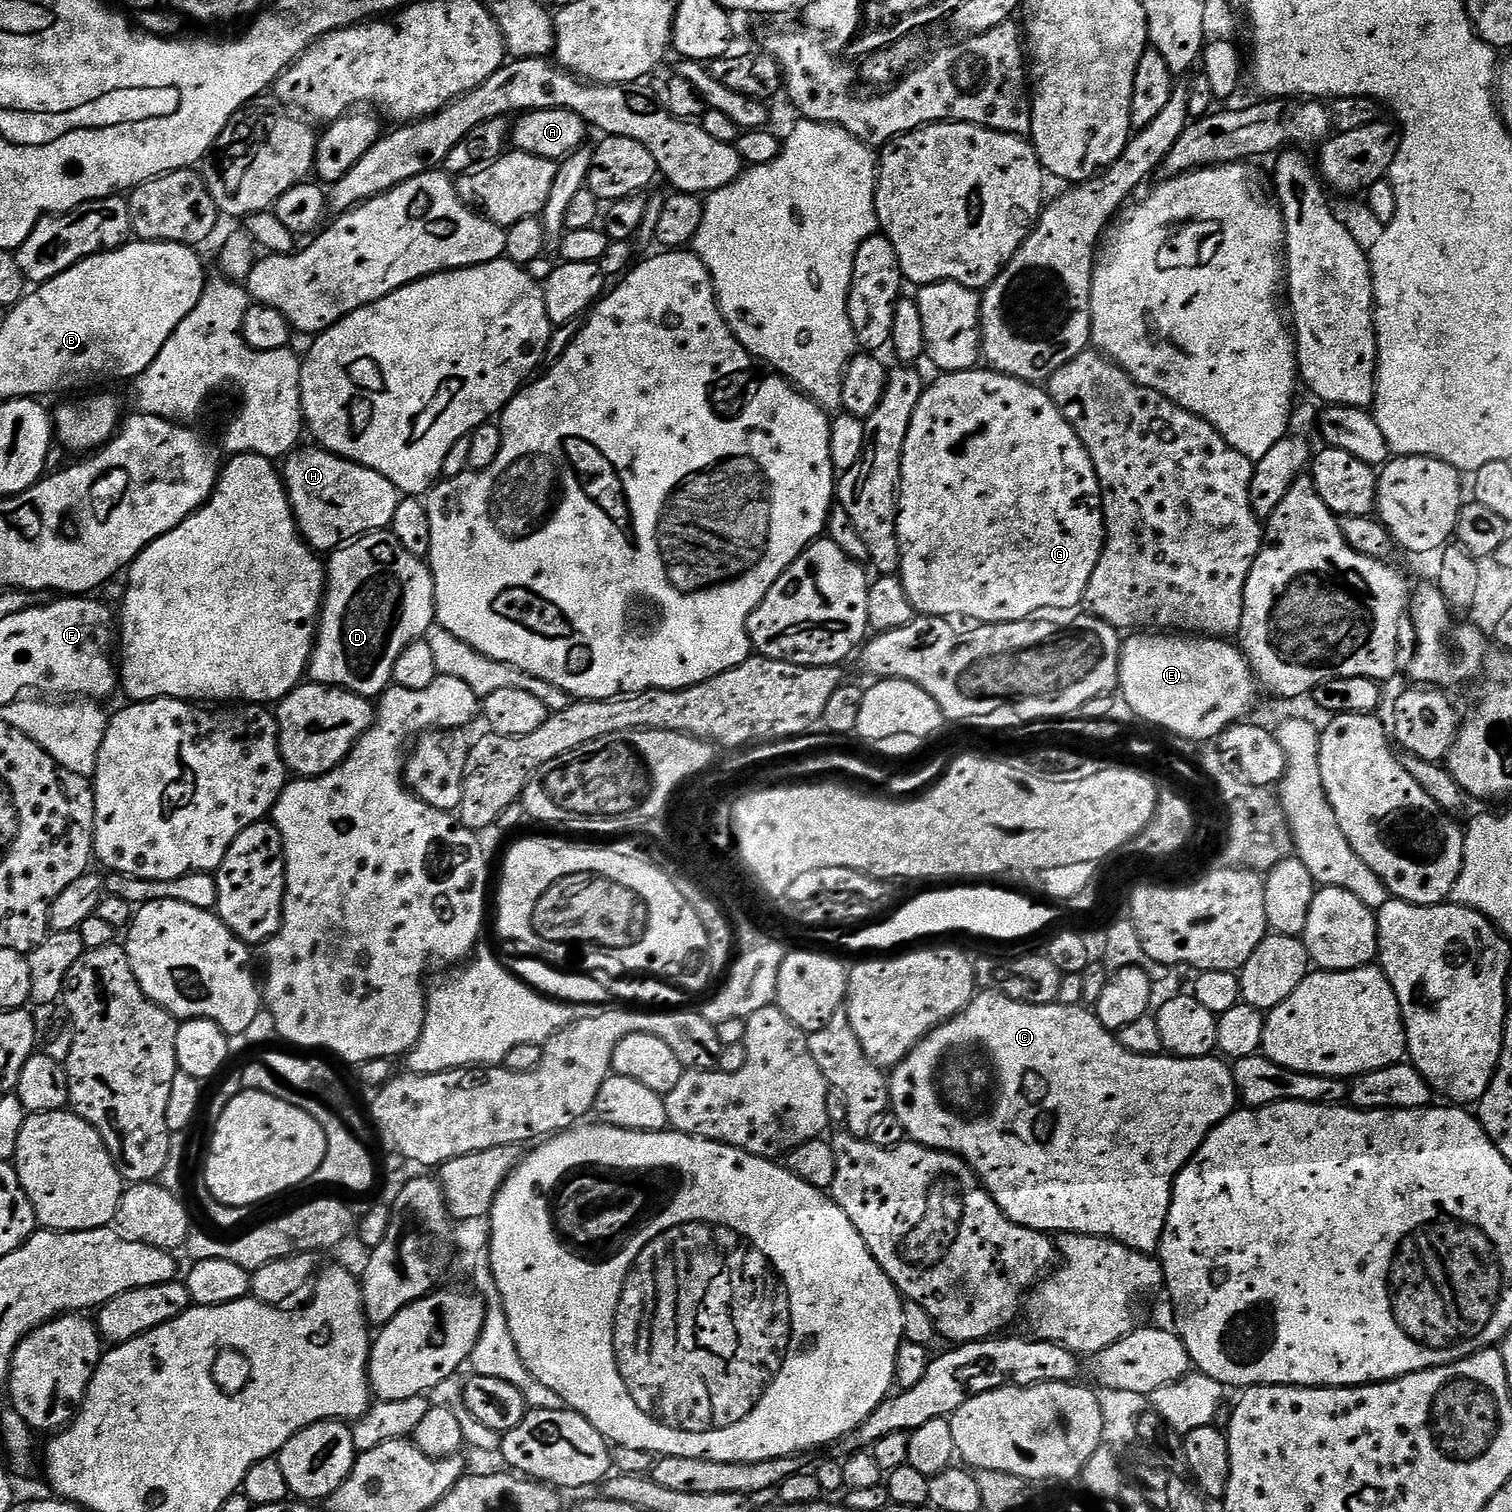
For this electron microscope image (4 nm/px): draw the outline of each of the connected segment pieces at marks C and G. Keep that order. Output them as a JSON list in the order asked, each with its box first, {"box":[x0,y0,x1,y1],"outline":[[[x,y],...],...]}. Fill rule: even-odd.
[{"box":[888,990,1238,1254],"outline":[[[980,990],[956,1016],[949,1017],[932,1031],[925,1032],[904,1053],[904,1059],[891,1069],[888,1076],[888,1099],[891,1112],[898,1118],[898,1122],[902,1122],[905,1137],[913,1144],[961,1156],[972,1167],[994,1202],[998,1202],[1002,1214],[1010,1218],[1010,1222],[1018,1222],[1018,1226],[1026,1226],[1045,1234],[1073,1232],[1101,1236],[1107,1240],[1117,1240],[1136,1252],[1152,1254],[1160,1246],[1172,1201],[1172,1183],[1176,1176],[1183,1170],[1186,1161],[1200,1149],[1200,1143],[1208,1137],[1209,1132],[1232,1115],[1238,1104],[1232,1069],[1223,1059],[1216,1059],[1215,1055],[1182,1060],[1171,1054],[1134,1054],[1122,1047],[1119,1039],[1102,1026],[1095,1011],[1087,1007],[1058,1003],[1023,1004],[1014,998],[1006,998],[1006,994]]]},{"box":[896,370,1104,624],"outline":[[[969,370],[967,372],[949,372],[937,375],[937,380],[927,385],[910,418],[910,430],[906,434],[904,453],[900,459],[900,487],[898,489],[898,507],[896,509],[896,537],[900,547],[900,581],[906,586],[906,594],[910,602],[915,606],[917,613],[925,616],[942,616],[945,618],[957,618],[965,616],[968,622],[981,624],[1013,624],[1016,620],[1027,620],[1035,617],[1043,608],[1064,608],[1060,610],[1076,610],[1081,607],[1084,591],[1090,582],[1090,574],[1094,574],[1094,566],[1098,566],[1098,558],[1104,549],[1104,498],[1100,494],[1100,479],[1096,473],[1094,462],[1086,450],[1086,446],[1078,438],[1078,434],[1068,425],[1068,419],[1058,410],[1058,406],[1052,401],[1051,396],[1043,387],[1027,380],[1019,380],[1013,376],[1003,376],[1001,372],[991,370]]]}]

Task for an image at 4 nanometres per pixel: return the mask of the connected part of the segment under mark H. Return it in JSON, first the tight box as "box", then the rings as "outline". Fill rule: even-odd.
{"box":[282,446,402,554],"outline":[[[319,446],[311,447],[293,451],[282,464],[296,529],[305,544],[317,553],[328,554],[357,536],[387,529],[402,499],[396,487],[366,466],[344,460]]]}

